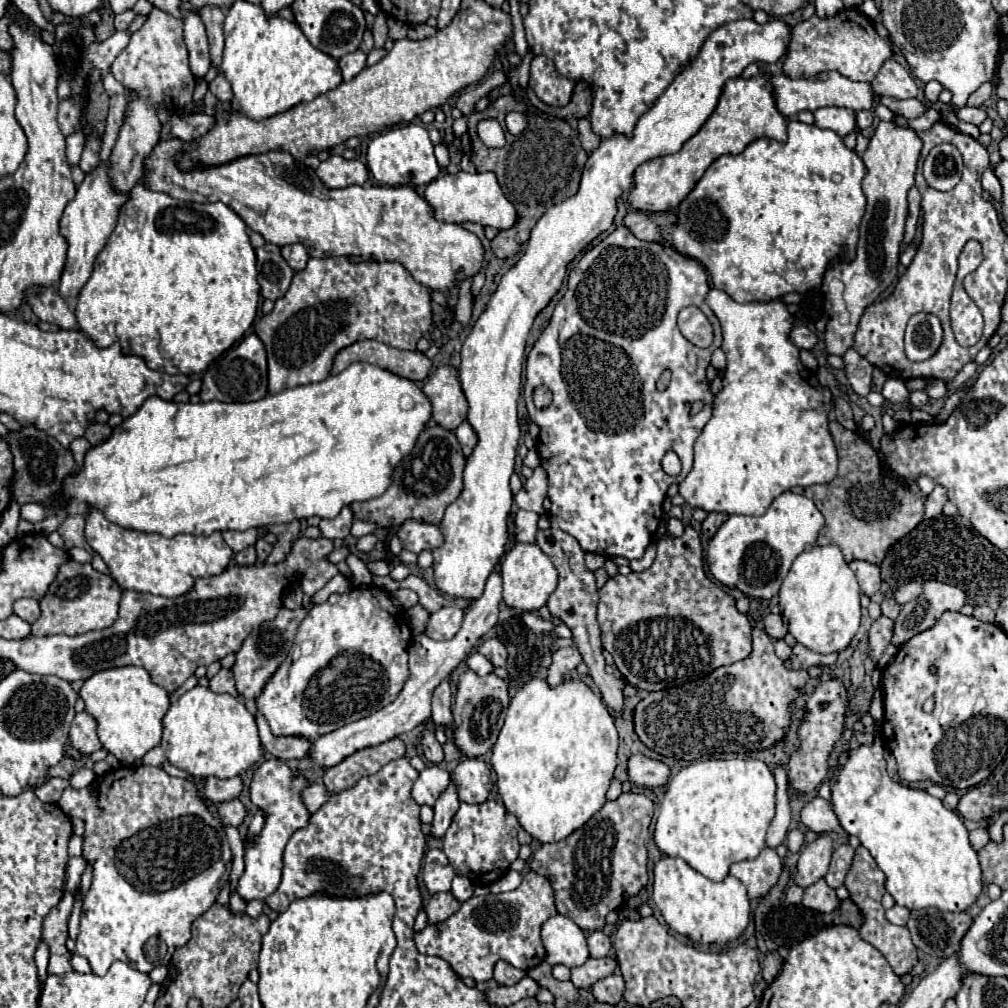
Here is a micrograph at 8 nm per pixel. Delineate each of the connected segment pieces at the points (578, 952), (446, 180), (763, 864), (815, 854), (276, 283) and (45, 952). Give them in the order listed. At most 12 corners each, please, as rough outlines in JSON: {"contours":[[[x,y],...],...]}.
{"contours":[[[567,916],[541,926],[545,962],[573,968],[589,958],[583,930]],[[493,172],[425,186],[433,216],[505,230],[517,220]],[[763,848],[731,874],[749,898],[763,898],[781,876],[781,858]],[[823,834],[801,850],[795,884],[815,884],[829,870],[833,840]],[[279,246],[257,248],[261,296],[281,298],[293,270]],[[41,938],[35,950],[35,962],[41,982],[47,976],[49,946]]]}

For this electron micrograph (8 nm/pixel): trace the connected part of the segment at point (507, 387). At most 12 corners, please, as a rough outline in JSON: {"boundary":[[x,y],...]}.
{"boundary":[[735,20],[589,156],[461,348],[477,446],[435,584],[471,604],[505,552],[527,334],[639,164],[679,152],[791,26]]}

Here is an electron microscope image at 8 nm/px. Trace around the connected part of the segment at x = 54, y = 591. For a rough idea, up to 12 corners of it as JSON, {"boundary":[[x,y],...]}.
{"boundary":[[67,560],[31,634],[79,636],[117,620],[121,588]]}

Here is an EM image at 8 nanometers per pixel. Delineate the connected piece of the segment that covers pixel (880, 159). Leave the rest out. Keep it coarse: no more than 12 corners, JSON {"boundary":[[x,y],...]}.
{"boundary":[[879,122],[863,154],[867,198],[855,258],[831,260],[849,324],[827,322],[843,356],[865,308],[893,282],[921,140]]}

